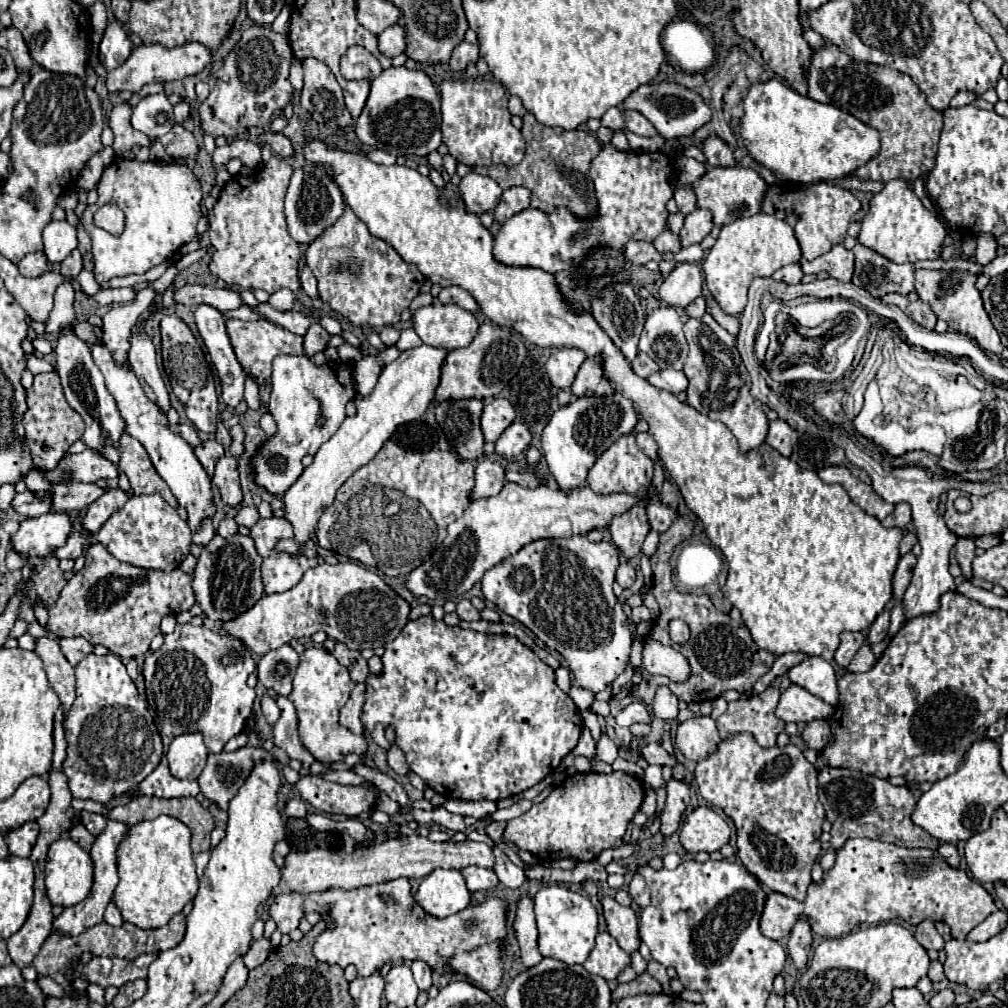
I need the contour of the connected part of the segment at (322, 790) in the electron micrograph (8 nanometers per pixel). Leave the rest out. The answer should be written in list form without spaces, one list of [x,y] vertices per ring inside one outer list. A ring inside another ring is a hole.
[[[303,776],[295,788],[305,802],[327,814],[345,814],[353,818],[375,806],[375,792],[369,784],[343,786],[317,776]]]

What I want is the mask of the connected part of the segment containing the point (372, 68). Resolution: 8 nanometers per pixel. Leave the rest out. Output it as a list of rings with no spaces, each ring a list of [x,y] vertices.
[[[351,46],[341,58],[341,74],[345,80],[357,80],[357,78],[373,80],[381,72],[383,72],[381,64],[363,46]]]

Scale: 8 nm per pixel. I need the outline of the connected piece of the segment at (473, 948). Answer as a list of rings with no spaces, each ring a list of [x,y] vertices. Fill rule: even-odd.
[[[397,878],[355,890],[327,890],[305,894],[303,911],[305,914],[329,912],[337,922],[335,928],[325,930],[316,938],[313,956],[325,964],[339,964],[341,968],[345,968],[347,964],[355,964],[359,978],[367,978],[375,972],[375,968],[381,968],[385,962],[397,960],[403,960],[405,964],[423,960],[433,970],[441,970],[443,966],[451,968],[451,958],[455,956],[455,952],[467,952],[469,964],[461,962],[461,966],[457,966],[457,972],[467,974],[471,982],[475,982],[483,990],[495,990],[501,982],[501,944],[505,940],[507,914],[505,900],[489,898],[487,902],[469,906],[453,916],[433,918],[425,914],[423,908],[413,900],[409,880]]]

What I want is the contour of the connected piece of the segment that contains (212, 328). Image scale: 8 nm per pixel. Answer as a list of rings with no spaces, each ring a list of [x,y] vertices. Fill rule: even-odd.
[[[201,304],[195,310],[195,324],[213,360],[213,366],[217,368],[221,380],[221,398],[227,406],[235,408],[243,400],[245,374],[225,332],[225,320],[219,310],[211,308],[209,304]]]

